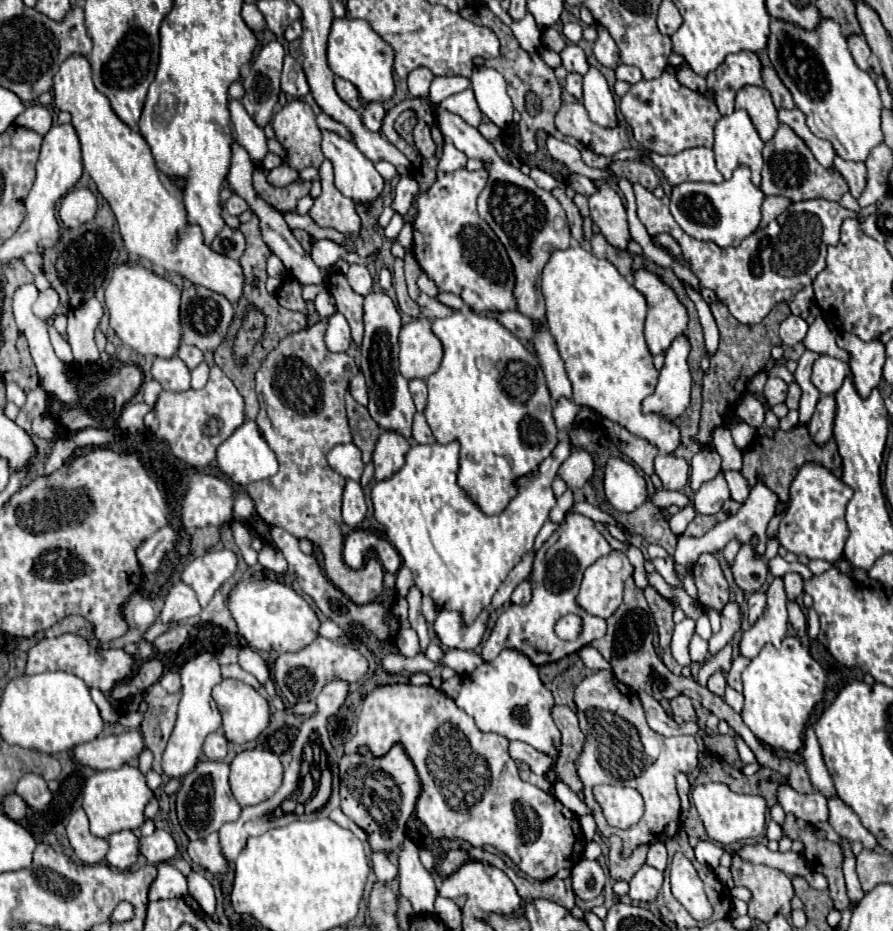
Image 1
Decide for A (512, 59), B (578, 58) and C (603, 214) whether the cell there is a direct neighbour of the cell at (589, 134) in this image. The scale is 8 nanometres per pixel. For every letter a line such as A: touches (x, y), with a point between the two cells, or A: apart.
A: touches (557, 110)
B: apart
C: apart

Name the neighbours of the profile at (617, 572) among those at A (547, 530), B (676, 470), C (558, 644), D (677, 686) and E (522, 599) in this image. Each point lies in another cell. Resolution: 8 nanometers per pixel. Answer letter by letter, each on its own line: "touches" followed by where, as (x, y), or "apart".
A: apart
B: apart
C: touches (580, 585)
D: touches (622, 598)
E: apart

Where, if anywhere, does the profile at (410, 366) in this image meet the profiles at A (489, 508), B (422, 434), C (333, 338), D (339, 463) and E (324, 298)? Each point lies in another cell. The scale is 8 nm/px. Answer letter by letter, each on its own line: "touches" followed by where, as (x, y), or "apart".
A: touches (442, 348)
B: apart
C: apart
D: apart
E: apart

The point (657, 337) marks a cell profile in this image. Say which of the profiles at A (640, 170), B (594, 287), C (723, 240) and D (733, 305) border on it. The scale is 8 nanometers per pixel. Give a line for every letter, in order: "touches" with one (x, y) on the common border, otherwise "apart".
A: apart
B: touches (645, 315)
C: apart
D: apart

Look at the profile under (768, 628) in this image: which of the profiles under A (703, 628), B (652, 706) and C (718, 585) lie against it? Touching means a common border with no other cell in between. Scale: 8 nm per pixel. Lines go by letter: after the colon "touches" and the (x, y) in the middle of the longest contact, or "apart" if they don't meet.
A: apart
B: apart
C: apart

